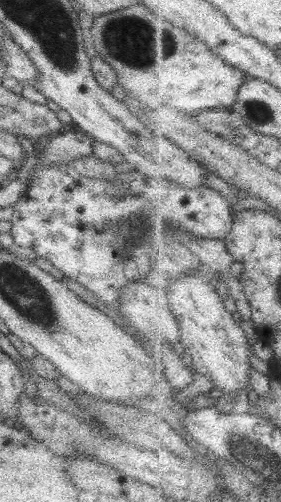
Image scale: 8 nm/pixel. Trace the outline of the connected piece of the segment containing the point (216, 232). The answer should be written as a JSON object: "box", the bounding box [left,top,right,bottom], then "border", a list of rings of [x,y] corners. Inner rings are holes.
{"box":[192,189,234,240],"border":[[[208,189],[208,217],[205,227],[196,228],[192,236],[208,240],[225,240],[234,225],[230,202],[216,190]]]}

